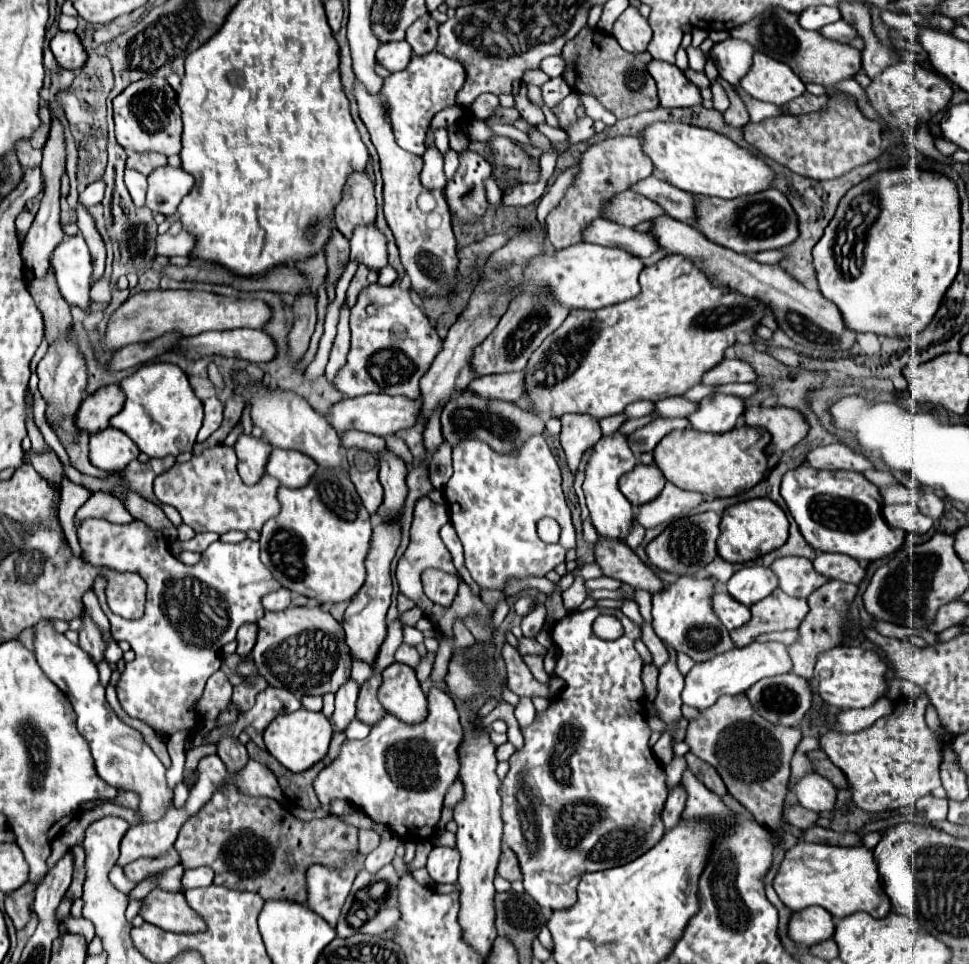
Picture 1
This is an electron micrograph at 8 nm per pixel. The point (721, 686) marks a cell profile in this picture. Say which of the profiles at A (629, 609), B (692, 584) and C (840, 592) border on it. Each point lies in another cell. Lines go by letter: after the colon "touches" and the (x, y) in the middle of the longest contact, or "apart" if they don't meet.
A: apart
B: touches (713, 657)
C: touches (790, 659)

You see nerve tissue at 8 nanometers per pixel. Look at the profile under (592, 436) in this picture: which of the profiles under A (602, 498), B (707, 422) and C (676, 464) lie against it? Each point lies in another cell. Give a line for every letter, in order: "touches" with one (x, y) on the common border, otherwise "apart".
A: touches (596, 442)
B: apart
C: apart

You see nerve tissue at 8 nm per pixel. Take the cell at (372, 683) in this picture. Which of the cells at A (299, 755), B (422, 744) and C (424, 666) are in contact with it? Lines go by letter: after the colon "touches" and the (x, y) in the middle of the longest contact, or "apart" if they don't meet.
A: apart
B: touches (378, 721)
C: apart

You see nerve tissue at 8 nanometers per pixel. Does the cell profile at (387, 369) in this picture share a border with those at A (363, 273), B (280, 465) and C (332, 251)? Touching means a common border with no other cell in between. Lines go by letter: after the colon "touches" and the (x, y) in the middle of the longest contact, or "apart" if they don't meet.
A: touches (361, 290)
B: apart
C: apart

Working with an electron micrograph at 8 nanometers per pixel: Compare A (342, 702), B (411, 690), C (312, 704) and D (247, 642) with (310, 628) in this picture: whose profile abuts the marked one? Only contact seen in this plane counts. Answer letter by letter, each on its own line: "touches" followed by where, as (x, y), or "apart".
A: touches (342, 685)
B: apart
C: touches (311, 694)
D: touches (256, 637)

